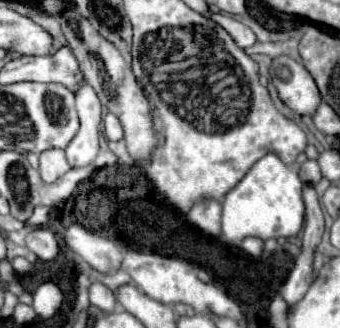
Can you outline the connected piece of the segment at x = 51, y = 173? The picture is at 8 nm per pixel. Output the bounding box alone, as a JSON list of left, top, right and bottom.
[39,149,71,183]

